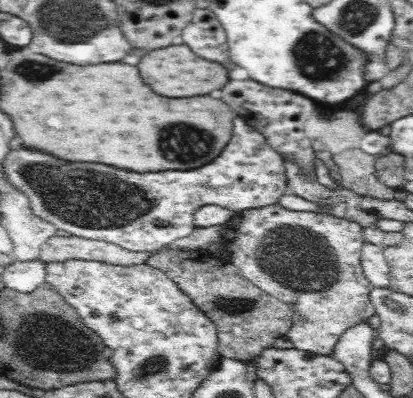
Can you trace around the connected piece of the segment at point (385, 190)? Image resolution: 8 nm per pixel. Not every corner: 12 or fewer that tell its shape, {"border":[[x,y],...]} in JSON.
{"border":[[357,148],[332,154],[344,188],[392,201],[377,177],[375,157]]}

